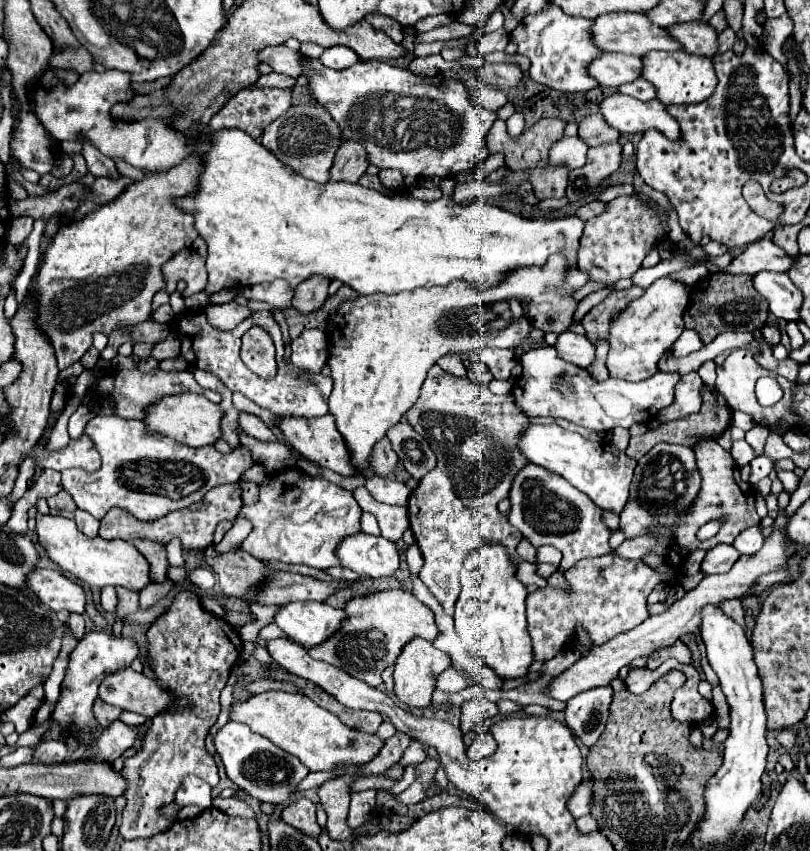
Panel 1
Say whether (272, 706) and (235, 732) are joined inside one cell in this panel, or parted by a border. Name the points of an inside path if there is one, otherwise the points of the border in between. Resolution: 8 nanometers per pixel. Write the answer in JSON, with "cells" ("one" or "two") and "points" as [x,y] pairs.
{"cells":"two","points":[[230,721],[249,725],[253,732],[268,738],[281,750],[296,756],[310,771]]}

